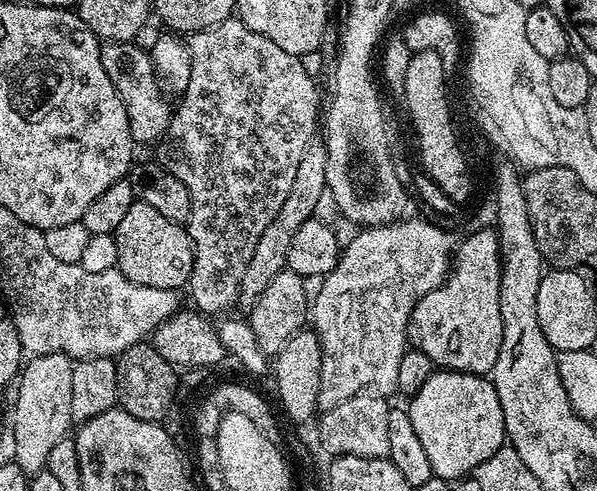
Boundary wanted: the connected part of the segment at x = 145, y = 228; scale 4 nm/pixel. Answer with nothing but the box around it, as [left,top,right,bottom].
[115,203,194,289]

